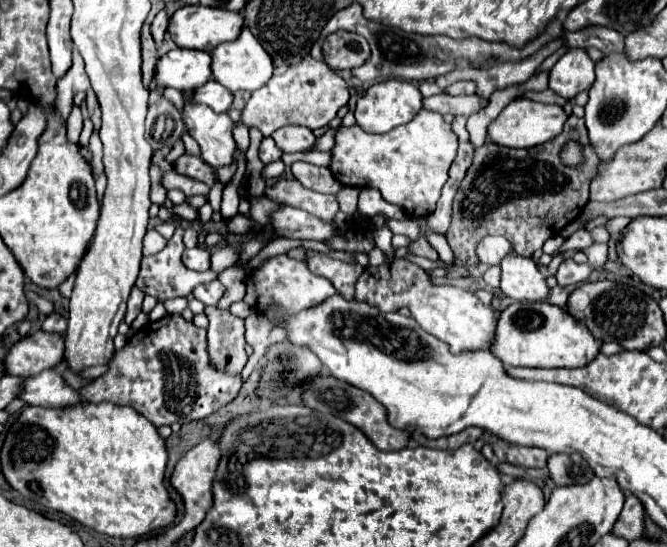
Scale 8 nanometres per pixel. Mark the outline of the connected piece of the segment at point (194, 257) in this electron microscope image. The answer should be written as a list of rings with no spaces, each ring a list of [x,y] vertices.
[[[185,249],[183,251],[185,267],[193,271],[207,271],[209,269],[209,253],[203,249]]]

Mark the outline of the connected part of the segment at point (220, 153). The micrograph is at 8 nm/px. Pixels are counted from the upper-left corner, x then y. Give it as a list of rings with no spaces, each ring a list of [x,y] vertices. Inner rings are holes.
[[[183,93],[183,123],[189,135],[199,143],[201,157],[215,169],[229,165],[235,153],[233,121],[227,113],[215,113],[203,103],[193,101],[191,93]]]

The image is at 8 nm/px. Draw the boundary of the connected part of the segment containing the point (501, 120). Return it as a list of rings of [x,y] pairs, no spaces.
[[[517,99],[511,101],[499,117],[489,125],[489,137],[497,145],[505,147],[533,147],[533,145],[543,145],[551,139],[555,139],[567,121],[567,113],[563,111],[561,105],[547,105],[547,103],[537,103],[529,99]]]

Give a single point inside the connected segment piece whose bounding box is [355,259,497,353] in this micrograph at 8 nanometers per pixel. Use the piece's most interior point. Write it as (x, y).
(456, 317)

